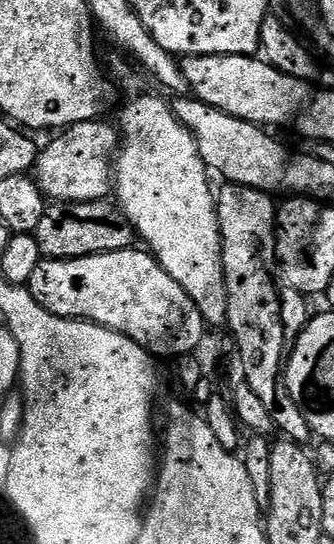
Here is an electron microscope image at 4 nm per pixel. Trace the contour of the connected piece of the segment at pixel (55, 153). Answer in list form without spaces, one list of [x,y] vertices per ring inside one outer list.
[[[101,119],[89,120],[59,131],[47,148],[38,153],[38,162],[32,172],[42,193],[51,201],[71,204],[104,200],[111,195],[114,179],[114,162],[120,147],[120,132],[117,127],[102,124]]]

